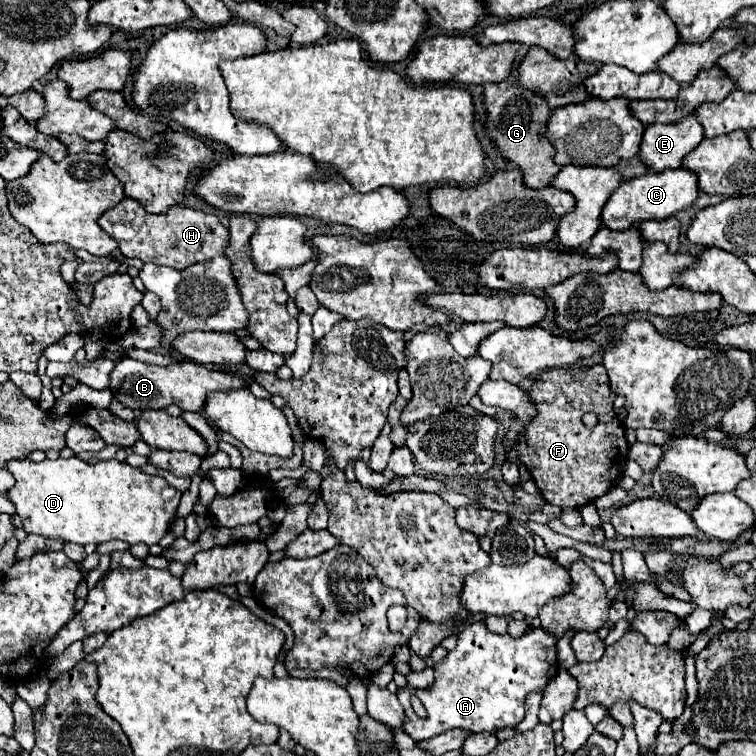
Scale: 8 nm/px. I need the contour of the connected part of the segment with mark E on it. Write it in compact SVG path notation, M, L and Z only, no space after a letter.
M688 116L676 124L650 124L644 130L638 158L652 172L682 166L682 158L700 144L704 130L696 116Z

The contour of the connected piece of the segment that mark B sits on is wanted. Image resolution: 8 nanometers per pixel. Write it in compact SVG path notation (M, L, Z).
M124 358L116 362L112 374L110 374L110 392L112 396L132 408L132 410L144 410L144 408L166 408L170 404L178 404L182 410L188 412L202 412L206 394L212 390L234 390L234 388L244 388L244 380L232 374L224 374L218 370L208 370L200 364L194 362L180 362L180 364L170 364L170 366L154 366L154 364L144 364L132 358Z

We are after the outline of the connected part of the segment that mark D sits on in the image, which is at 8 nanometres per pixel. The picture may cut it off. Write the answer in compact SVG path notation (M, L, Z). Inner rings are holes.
M72 456L68 460L56 458L56 460L42 460L42 462L30 462L26 460L10 460L6 464L6 470L16 478L16 484L12 490L8 490L10 502L16 506L16 514L22 518L22 528L26 534L38 534L42 538L60 538L64 542L74 544L102 544L110 540L124 540L128 544L158 544L164 534L168 532L168 522L176 514L176 506L180 502L180 492L172 490L172 498L164 498L162 490L168 488L166 480L160 476L148 476L140 472L138 468L128 466L126 462L118 460L100 460L98 464L88 464L80 460L78 456Z

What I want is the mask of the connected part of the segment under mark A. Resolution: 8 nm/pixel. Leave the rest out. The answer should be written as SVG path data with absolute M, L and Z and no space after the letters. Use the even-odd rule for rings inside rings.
M470 624L468 628L464 628L464 632L460 632L458 636L458 644L452 652L448 652L440 662L434 662L434 684L428 688L398 688L396 696L400 700L400 704L404 706L404 726L402 730L412 736L414 740L428 740L432 736L444 734L452 728L460 728L466 730L470 734L480 734L480 732L490 732L496 734L502 728L514 728L522 722L524 718L524 698L526 694L530 694L536 688L544 688L554 672L556 672L556 638L550 636L548 632L544 632L542 628L530 628L526 632L526 636L514 640L510 634L494 634L488 632L484 624ZM416 694L420 698L420 702L424 704L428 718L422 720L414 714L412 706L410 706L410 696Z

